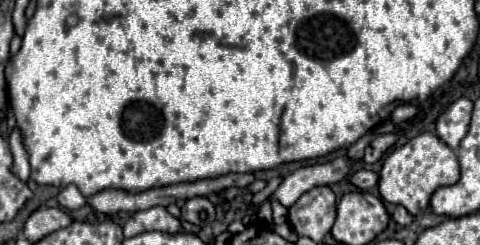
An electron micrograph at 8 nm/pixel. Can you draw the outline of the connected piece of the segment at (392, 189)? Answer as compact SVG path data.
M422 132L408 140L404 146L396 148L380 170L380 196L390 204L402 204L410 214L418 216L420 210L428 208L430 196L440 186L450 186L460 180L460 166L456 152L444 144L436 134Z

